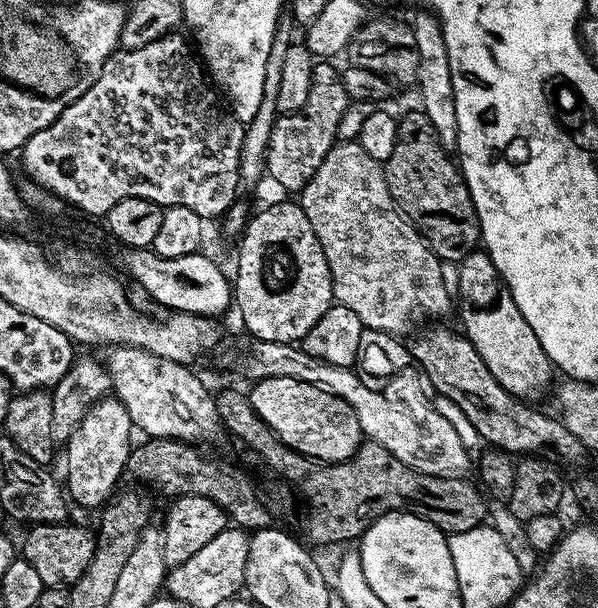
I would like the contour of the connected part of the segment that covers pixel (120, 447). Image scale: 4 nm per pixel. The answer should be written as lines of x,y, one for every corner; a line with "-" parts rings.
115,398
99,400
88,411
86,418
82,418
78,430
74,430
74,434
68,439
66,445
66,451
68,451
68,484
66,480
66,492
73,505
81,504
84,508
97,507
96,509
99,509
108,503
113,492
117,489
118,485
116,483
119,482
120,475
122,477
125,475
130,445
133,443
132,432
134,433
134,425
130,414
126,414
126,406
122,406
122,402

